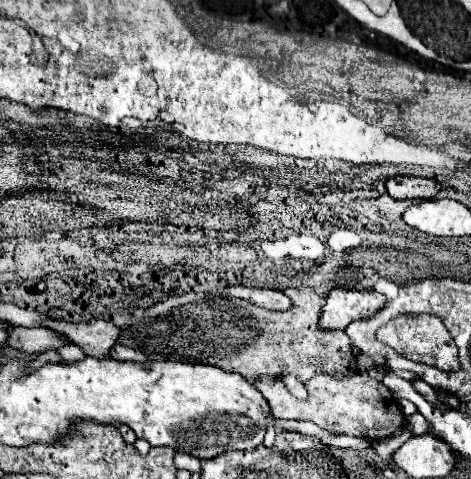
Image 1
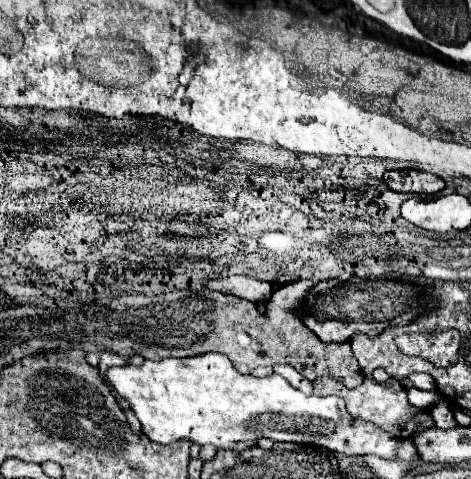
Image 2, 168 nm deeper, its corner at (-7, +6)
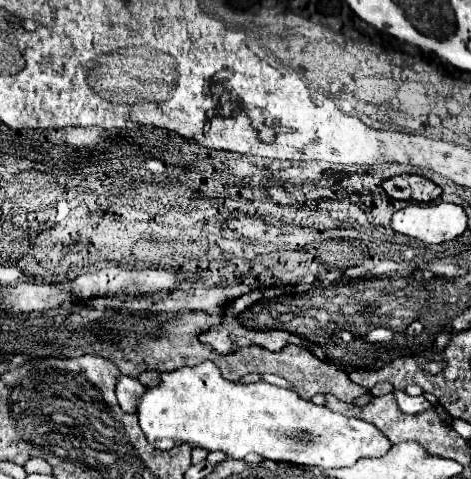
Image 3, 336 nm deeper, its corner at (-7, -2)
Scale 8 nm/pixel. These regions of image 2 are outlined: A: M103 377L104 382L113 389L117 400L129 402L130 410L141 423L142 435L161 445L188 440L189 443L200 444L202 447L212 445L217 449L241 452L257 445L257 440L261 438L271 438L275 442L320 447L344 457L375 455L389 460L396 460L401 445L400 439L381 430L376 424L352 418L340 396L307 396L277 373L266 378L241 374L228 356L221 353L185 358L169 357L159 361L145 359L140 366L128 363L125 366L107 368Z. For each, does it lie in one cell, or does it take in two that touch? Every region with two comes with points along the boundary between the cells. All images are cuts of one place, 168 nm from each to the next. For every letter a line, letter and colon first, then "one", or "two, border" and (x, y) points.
A: one

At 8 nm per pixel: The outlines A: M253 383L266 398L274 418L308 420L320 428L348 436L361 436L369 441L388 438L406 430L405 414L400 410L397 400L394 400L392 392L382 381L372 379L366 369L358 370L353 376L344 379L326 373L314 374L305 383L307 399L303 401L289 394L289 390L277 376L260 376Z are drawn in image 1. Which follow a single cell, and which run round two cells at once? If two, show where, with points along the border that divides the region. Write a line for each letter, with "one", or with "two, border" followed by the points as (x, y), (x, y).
A: one

